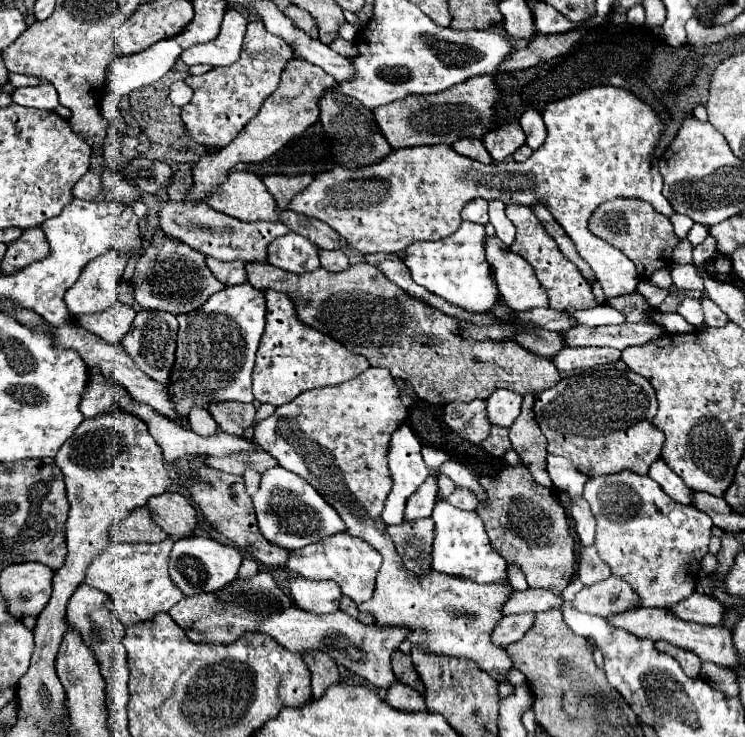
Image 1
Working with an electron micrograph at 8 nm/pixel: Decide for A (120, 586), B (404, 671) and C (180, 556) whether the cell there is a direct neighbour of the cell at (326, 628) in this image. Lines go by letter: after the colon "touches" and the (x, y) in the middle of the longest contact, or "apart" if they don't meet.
A: touches (175, 603)
B: touches (391, 666)
C: touches (211, 592)

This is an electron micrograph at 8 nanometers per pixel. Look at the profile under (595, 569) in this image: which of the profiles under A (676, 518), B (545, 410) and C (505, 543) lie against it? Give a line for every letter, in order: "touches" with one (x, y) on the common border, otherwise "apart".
A: touches (602, 559)
B: apart
C: touches (576, 565)

